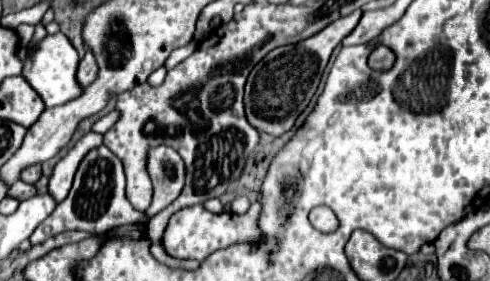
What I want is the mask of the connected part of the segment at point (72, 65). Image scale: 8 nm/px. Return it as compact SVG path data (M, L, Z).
M58 32L58 34L46 36L44 40L40 40L38 44L34 44L28 50L28 58L24 60L22 76L40 94L46 108L52 108L52 106L66 104L66 102L70 102L70 100L74 100L74 98L78 98L82 94L82 88L76 82L78 62L80 62L78 52L70 44L70 40L62 32Z

